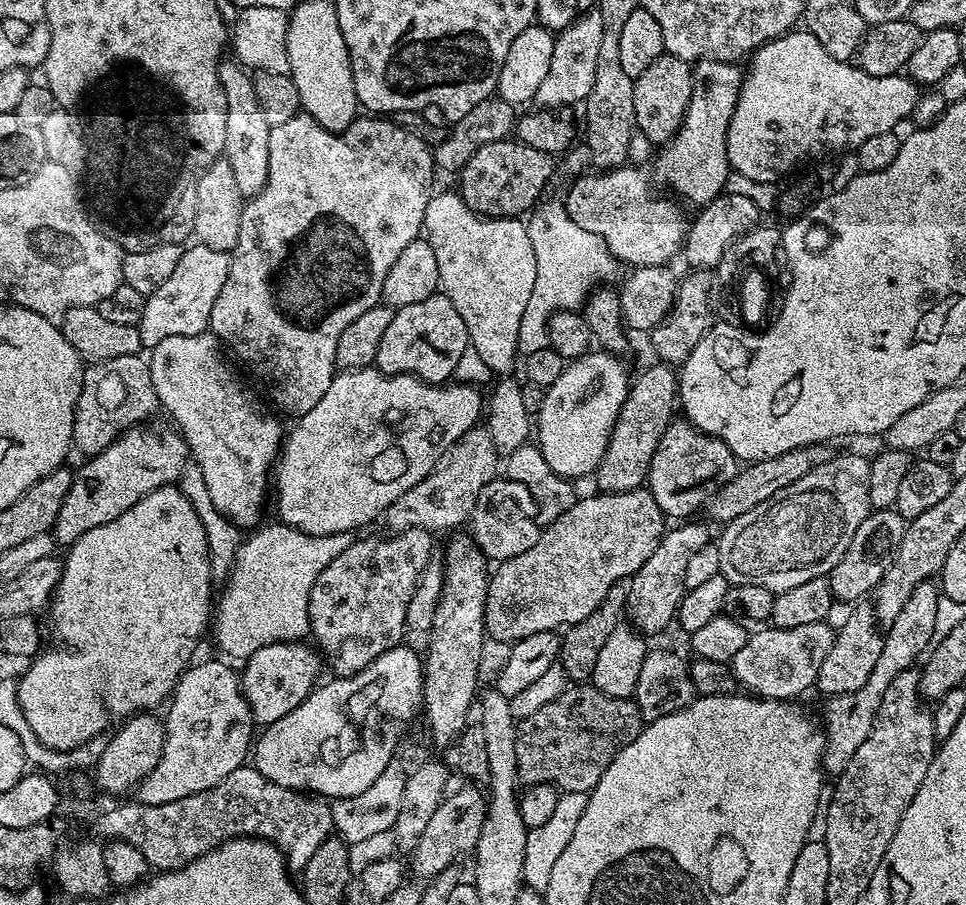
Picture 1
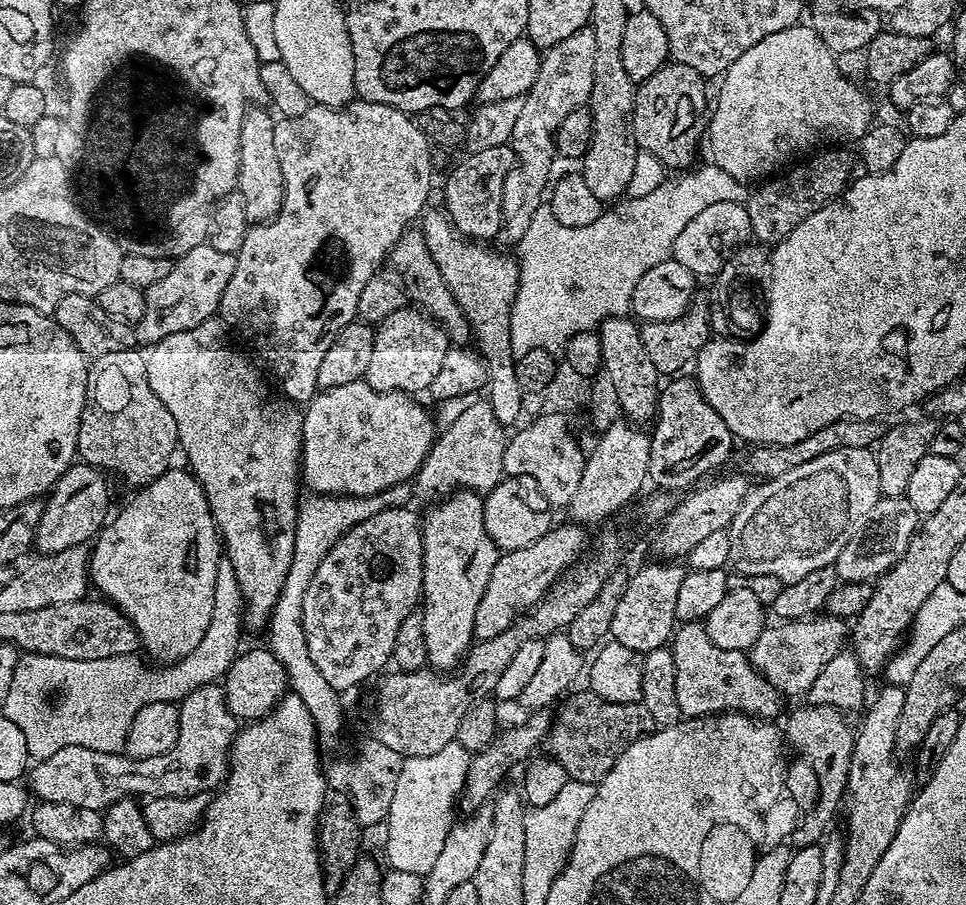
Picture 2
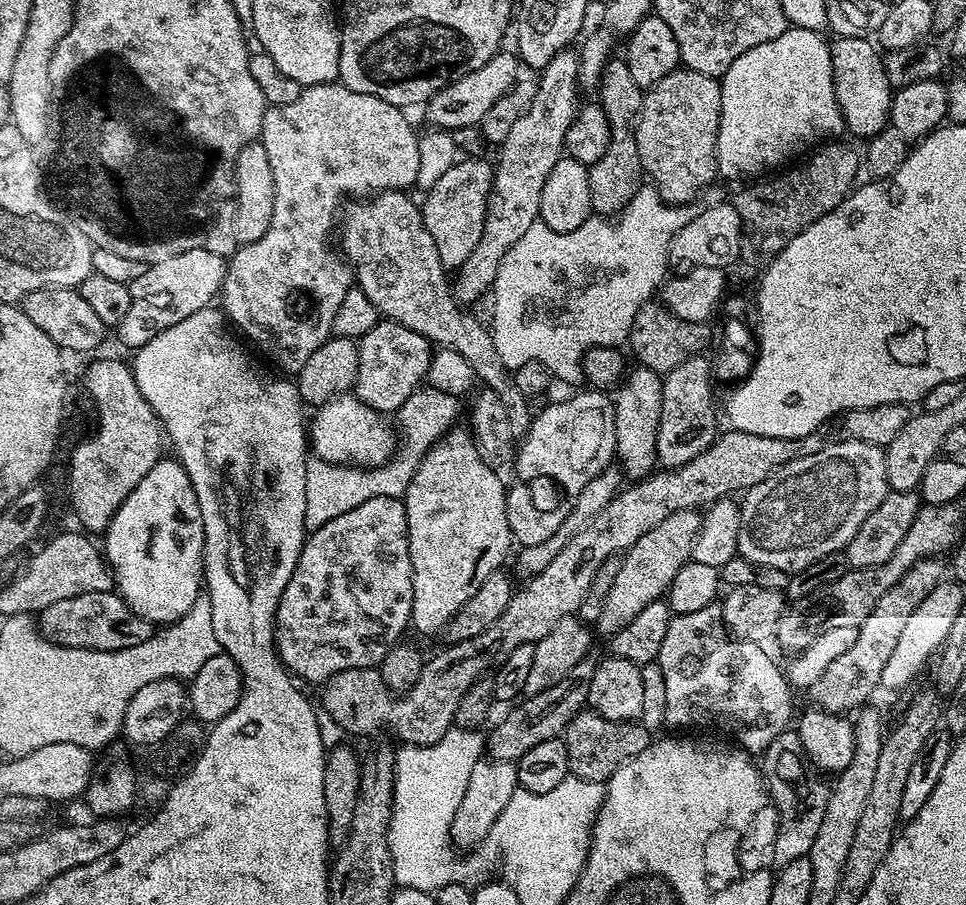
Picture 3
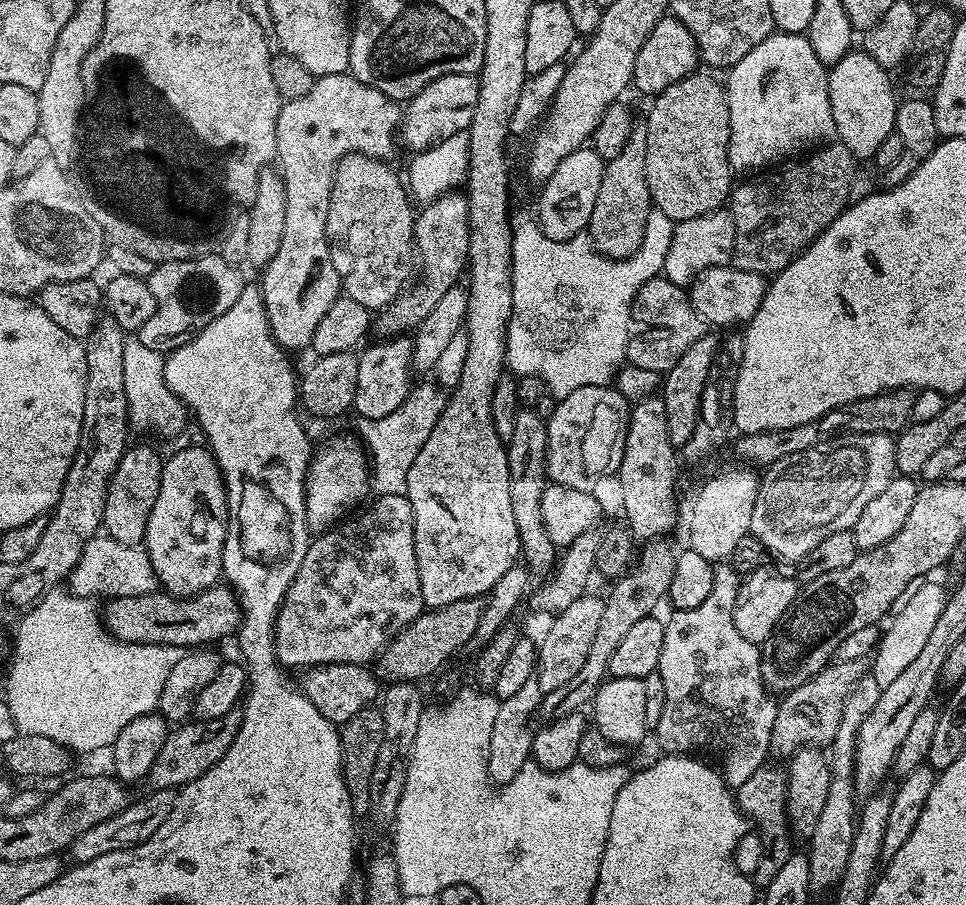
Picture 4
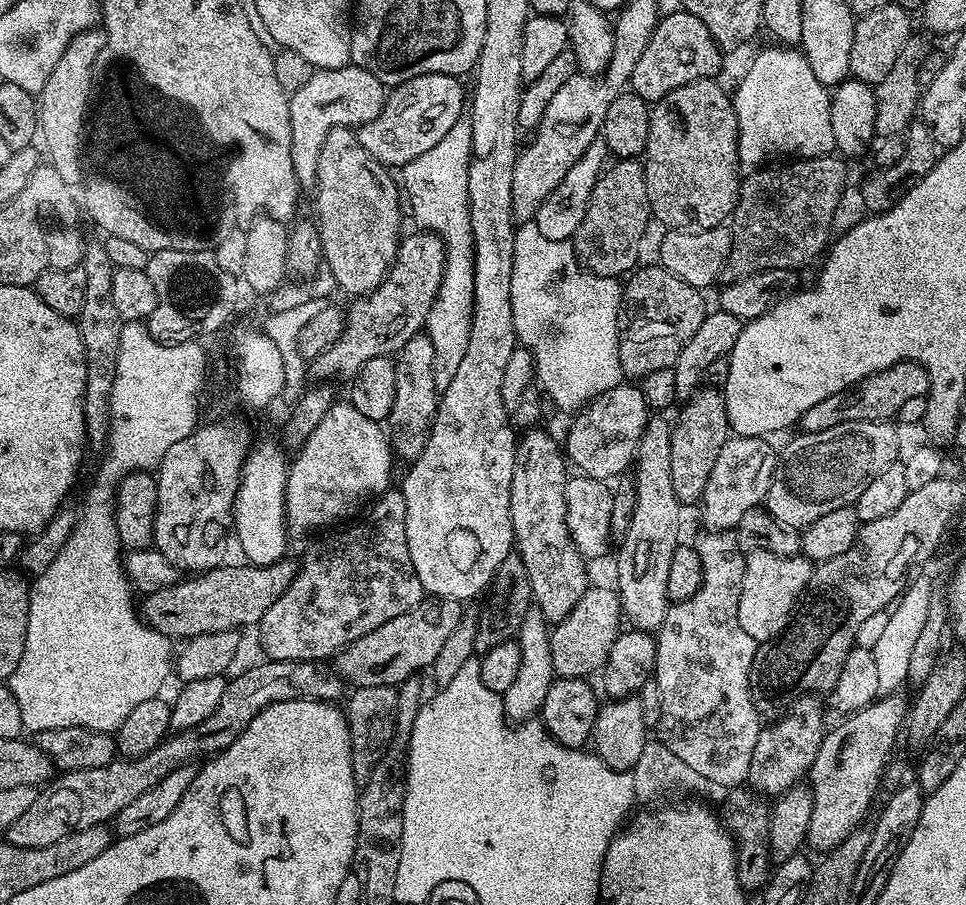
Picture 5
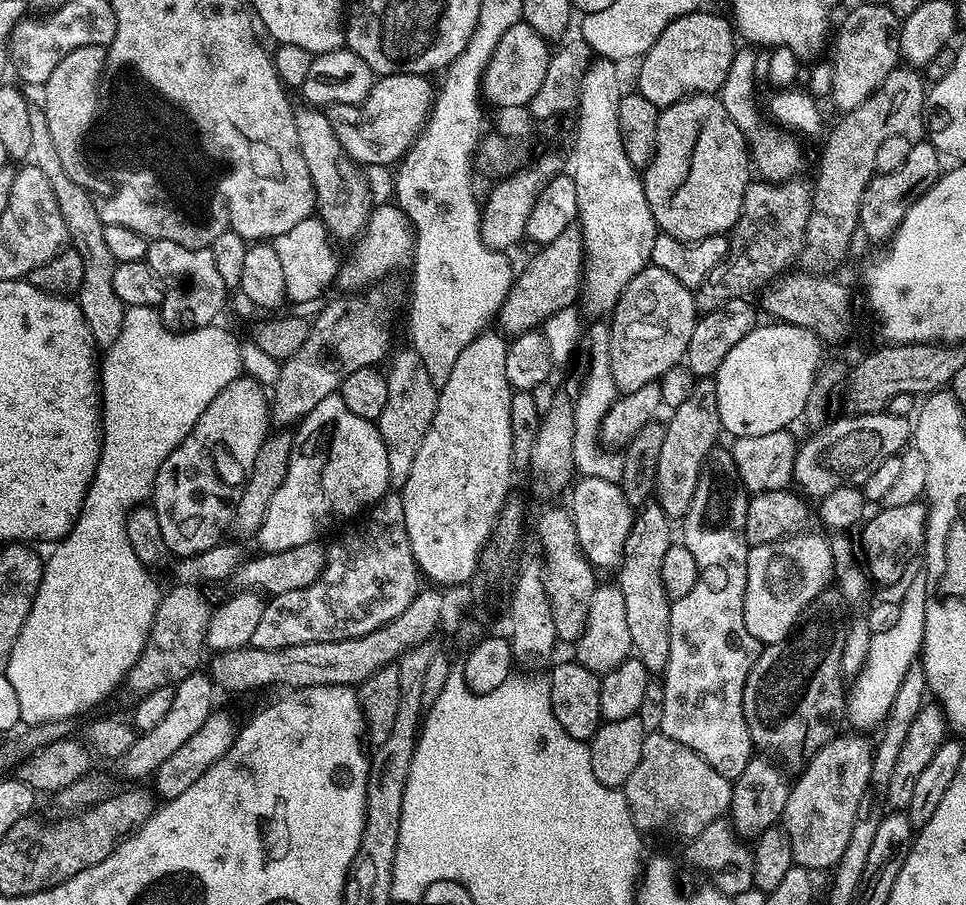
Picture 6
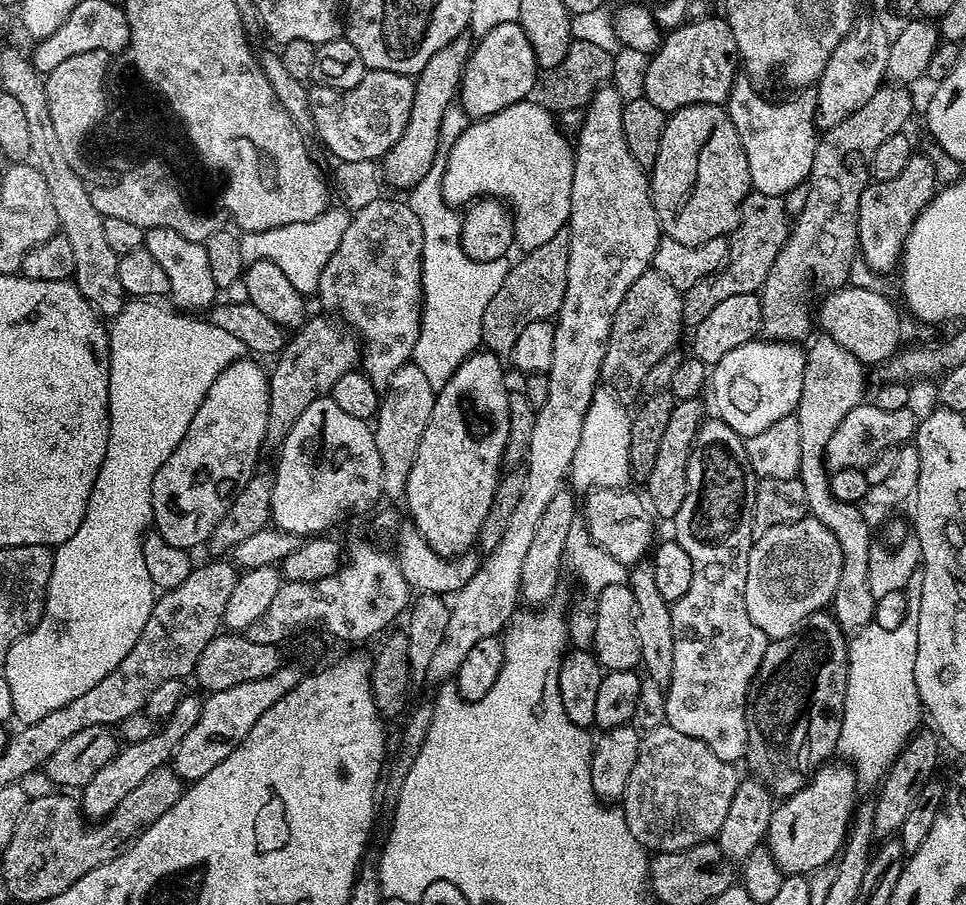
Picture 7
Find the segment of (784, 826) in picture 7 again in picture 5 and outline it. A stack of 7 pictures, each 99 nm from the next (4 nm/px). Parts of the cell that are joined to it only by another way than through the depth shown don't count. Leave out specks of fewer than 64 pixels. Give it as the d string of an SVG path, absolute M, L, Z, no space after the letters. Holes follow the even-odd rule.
M884 694L866 705L864 709L851 713L836 729L825 731L824 741L814 758L810 769L810 787L812 789L812 801L814 810L810 814L810 830L808 831L807 843L813 844L820 854L827 854L837 848L855 828L865 823L864 815L880 788L880 779L884 776L884 767L892 756L892 747L896 744L896 735L901 735L908 719L910 707L909 697L904 694Z

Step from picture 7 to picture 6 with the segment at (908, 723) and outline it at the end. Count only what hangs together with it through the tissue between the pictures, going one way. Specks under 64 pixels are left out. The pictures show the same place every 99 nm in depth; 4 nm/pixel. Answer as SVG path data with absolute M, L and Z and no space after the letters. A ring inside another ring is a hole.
M923 598L917 600L899 601L900 613L898 622L890 626L885 632L871 633L870 652L868 661L858 676L855 677L856 686L846 696L846 716L852 720L853 729L868 730L883 725L888 717L890 705L894 703L894 694L898 694L898 686L910 670L912 664L917 663L924 646L924 623L926 622L926 602Z

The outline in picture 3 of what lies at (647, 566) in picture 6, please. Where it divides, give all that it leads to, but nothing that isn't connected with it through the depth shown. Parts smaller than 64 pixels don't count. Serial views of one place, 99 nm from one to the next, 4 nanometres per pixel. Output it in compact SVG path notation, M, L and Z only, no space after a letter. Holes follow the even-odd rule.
M636 366L624 377L624 383L614 392L616 405L616 460L625 473L633 472L633 477L640 478L651 473L657 467L656 443L658 426L662 418L662 386L664 376L643 366Z

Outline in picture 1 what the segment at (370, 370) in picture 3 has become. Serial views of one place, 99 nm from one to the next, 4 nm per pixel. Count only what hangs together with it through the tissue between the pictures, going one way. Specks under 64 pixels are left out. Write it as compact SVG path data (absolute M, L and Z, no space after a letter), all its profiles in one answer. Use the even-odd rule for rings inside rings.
M437 294L426 298L426 302L414 302L414 306L402 306L393 311L390 326L386 326L386 334L382 334L382 343L378 345L375 367L386 376L417 376L426 384L439 386L455 377L458 361L467 348L466 323L462 322L450 298Z

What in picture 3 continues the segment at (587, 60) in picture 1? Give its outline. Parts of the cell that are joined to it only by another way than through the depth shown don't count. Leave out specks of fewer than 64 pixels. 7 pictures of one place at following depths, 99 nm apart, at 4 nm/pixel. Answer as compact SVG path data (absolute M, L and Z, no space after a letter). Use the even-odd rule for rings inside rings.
M572 50L556 54L539 73L530 110L514 122L510 134L506 134L504 143L499 145L500 161L494 164L482 238L478 238L478 246L474 246L470 258L455 269L451 281L454 298L462 306L472 306L475 300L489 295L496 281L498 266L502 266L502 258L506 258L506 250L510 250L510 246L514 246L514 242L518 242L518 238L522 238L522 234L540 220L542 186L546 186L550 170L554 170L556 163L565 155L566 130L570 130L570 122L574 122L581 103L579 84L579 55Z

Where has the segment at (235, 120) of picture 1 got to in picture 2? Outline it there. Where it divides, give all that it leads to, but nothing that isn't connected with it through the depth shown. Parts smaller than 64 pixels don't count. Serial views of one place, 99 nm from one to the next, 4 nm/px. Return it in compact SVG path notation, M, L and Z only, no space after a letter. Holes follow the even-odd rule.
M249 107L242 118L241 133L238 134L240 161L236 186L239 198L244 203L245 218L248 222L271 220L278 214L284 201L284 179L278 166L278 153L274 151L274 130L277 121L272 120L273 113L267 107L264 108Z

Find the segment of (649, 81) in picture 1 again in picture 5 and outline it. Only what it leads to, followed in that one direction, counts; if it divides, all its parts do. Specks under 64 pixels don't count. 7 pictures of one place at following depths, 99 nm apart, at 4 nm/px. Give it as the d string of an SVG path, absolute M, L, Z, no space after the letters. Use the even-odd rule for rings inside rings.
M715 79L695 80L686 86L678 86L670 94L666 94L661 100L655 101L650 108L650 134L648 135L648 145L644 148L642 163L646 174L646 194L650 198L652 215L658 221L661 220L668 230L683 230L686 232L701 232L711 228L719 228L731 217L736 209L738 194L740 193L740 182L742 179L742 169L738 158L738 118L734 107L734 100L731 95L724 93L724 88L720 84L715 84Z

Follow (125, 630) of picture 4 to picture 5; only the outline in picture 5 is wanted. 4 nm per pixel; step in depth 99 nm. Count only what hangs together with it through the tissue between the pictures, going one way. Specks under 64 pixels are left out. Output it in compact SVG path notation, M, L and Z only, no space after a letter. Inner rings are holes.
M285 558L279 560L276 564L243 566L244 568L228 567L211 568L209 572L202 572L193 575L191 578L177 579L176 584L166 586L166 590L147 593L143 597L144 604L142 600L142 619L144 623L154 630L158 630L158 634L167 636L173 642L187 642L196 636L214 634L215 632L244 630L247 624L259 625L262 614L266 614L266 610L270 606L274 606L278 597L288 589L290 582L294 582L298 564L295 559L292 561L291 558Z

